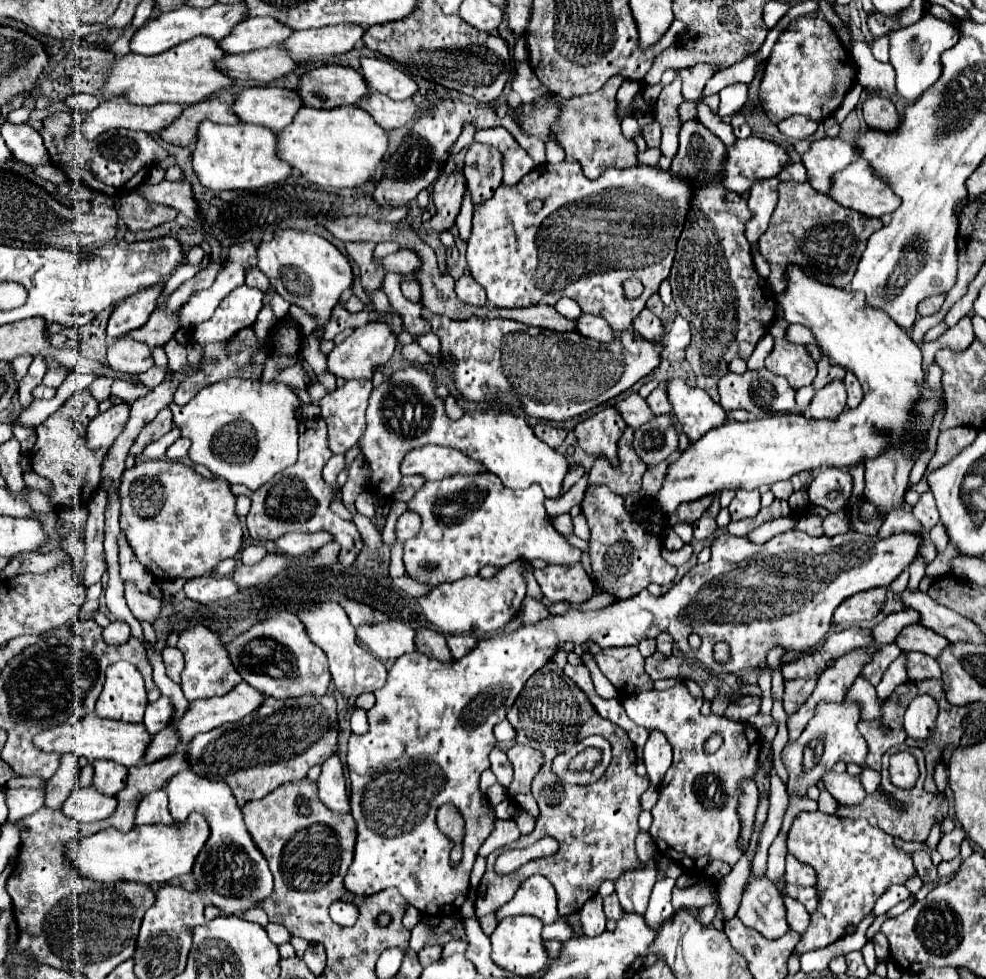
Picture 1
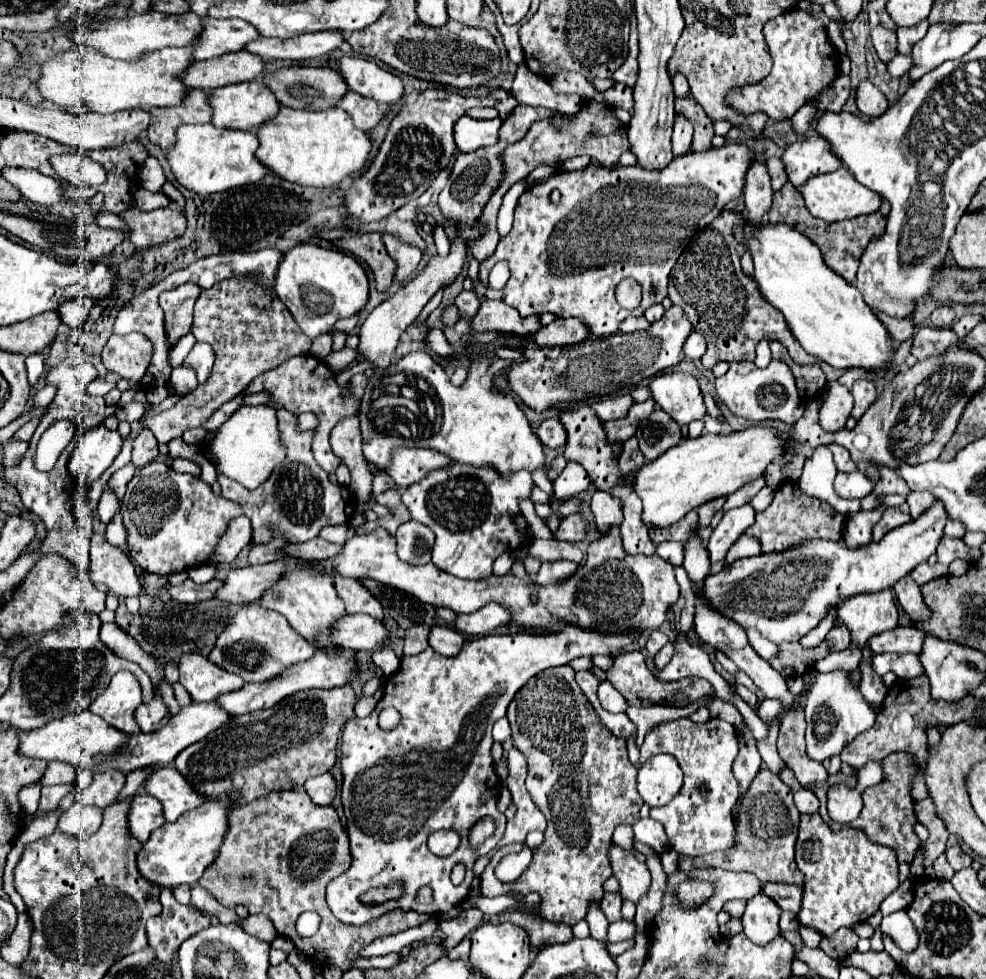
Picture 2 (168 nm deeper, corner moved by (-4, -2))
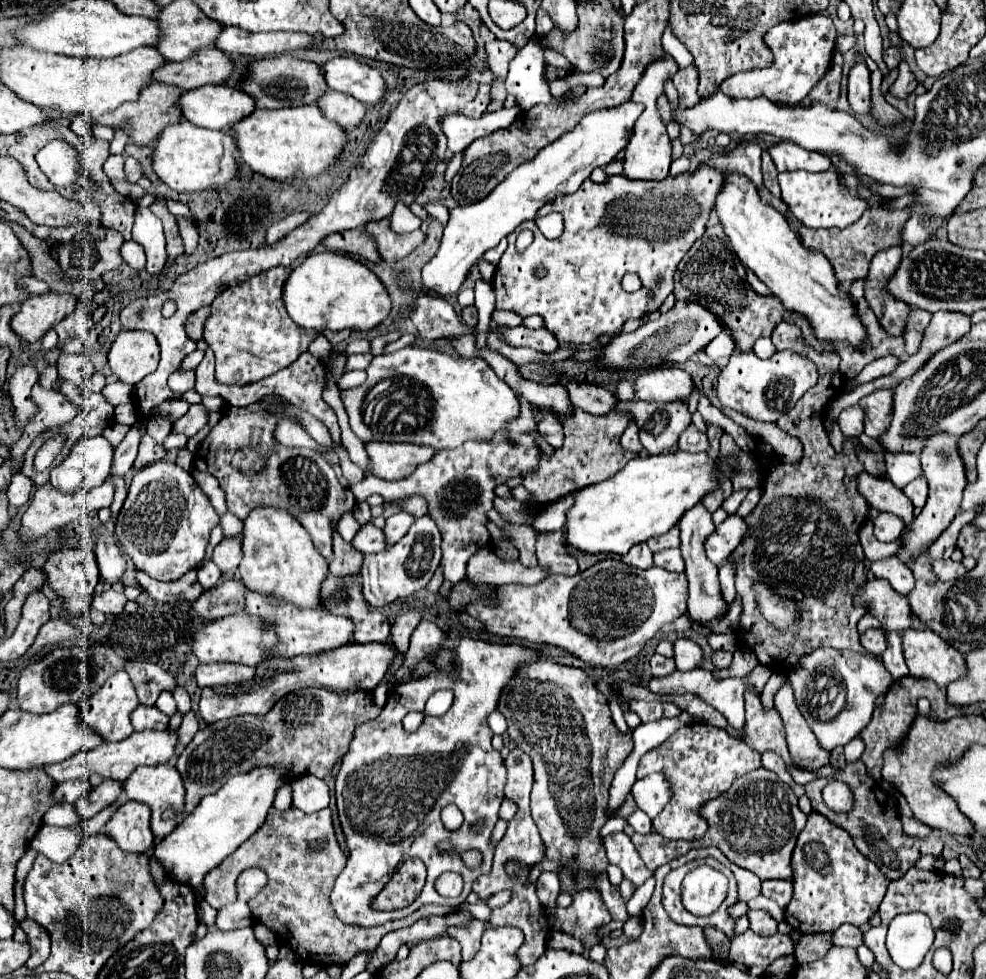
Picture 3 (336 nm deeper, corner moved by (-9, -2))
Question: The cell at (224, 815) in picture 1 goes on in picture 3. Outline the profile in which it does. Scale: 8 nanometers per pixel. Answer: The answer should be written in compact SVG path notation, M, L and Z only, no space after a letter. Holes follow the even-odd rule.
M161 763L159 767L139 767L139 771L135 771L135 775L131 775L131 779L127 779L127 783L123 783L123 789L129 799L147 803L151 807L151 811L153 811L151 825L153 825L157 839L163 839L167 833L173 831L173 827L177 827L177 819L163 819L163 813L167 809L181 811L185 807L185 787L179 777L179 771L175 769L173 763Z

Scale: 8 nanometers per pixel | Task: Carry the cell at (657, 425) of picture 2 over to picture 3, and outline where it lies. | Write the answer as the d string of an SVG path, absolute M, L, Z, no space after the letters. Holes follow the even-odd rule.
M619 401L621 411L631 411L639 427L639 439L649 455L665 453L677 447L679 433L691 423L691 413L685 403L647 403Z

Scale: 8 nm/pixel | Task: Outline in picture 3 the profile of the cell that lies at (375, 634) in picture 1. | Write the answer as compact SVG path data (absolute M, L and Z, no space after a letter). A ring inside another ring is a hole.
M247 591L245 613L259 615L259 617L275 623L275 629L279 635L279 647L275 649L275 655L271 655L271 657L307 655L307 653L337 649L337 647L343 647L347 643L353 643L355 621L351 617L345 617L345 615L333 615L325 609L299 611L297 607L287 607L285 603L271 603L271 599L259 599L259 595L255 595L253 591Z

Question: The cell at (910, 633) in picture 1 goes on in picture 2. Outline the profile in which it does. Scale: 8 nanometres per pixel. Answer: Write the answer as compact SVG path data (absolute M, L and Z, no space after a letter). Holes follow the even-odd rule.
M908 625L908 627L896 627L890 631L884 631L882 635L874 635L874 639L868 639L868 645L874 653L920 653L924 631Z

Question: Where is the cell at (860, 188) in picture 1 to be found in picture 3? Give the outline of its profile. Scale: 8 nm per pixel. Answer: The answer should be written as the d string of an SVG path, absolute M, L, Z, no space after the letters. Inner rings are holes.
M831 169L823 173L807 173L807 171L795 171L795 173L779 173L779 185L781 185L781 199L789 205L789 213L803 221L803 225L813 229L845 229L847 225L855 223L867 209L869 201L853 195L847 185L841 181L841 173Z

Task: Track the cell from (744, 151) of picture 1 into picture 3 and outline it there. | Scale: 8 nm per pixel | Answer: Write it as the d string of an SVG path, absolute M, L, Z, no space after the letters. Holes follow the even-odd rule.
M701 163L691 173L687 171L683 175L669 175L663 181L635 181L627 179L625 175L611 175L605 183L593 183L591 179L585 179L575 193L561 195L537 211L537 215L547 215L551 211L559 211L563 215L565 231L559 239L545 239L533 219L521 223L509 235L509 247L497 263L493 275L497 307L515 311L521 317L541 315L545 319L545 327L559 337L561 345L593 343L601 335L617 335L627 319L645 317L649 311L659 311L667 295L673 293L673 271L683 255L691 249L691 245L703 237L705 225L715 207L715 199L723 189L723 183L725 173L707 163ZM523 229L531 229L535 241L523 253L517 253L515 239ZM501 267L505 267L503 271L507 273L501 273ZM539 269L545 269L543 277L537 275ZM625 273L639 275L643 289L635 293L623 291L621 279ZM647 289L653 289L653 301L647 301Z

